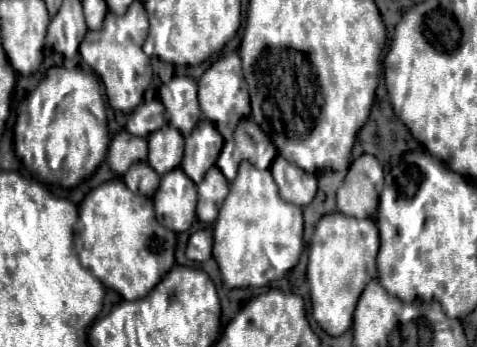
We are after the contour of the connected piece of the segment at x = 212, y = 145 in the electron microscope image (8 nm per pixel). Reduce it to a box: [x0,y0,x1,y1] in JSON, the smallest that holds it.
[181,121,223,183]

